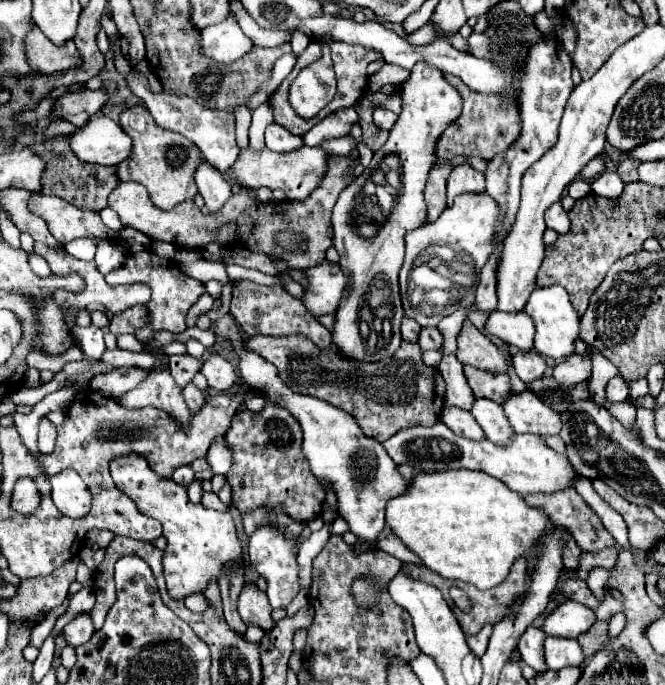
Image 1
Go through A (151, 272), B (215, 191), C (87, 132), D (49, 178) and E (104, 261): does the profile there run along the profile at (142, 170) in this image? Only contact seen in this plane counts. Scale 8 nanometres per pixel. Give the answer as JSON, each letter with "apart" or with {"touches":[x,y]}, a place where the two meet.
{"A":"apart","B":{"touches":[195,178]},"C":{"touches":[131,146]},"D":{"touches":[117,174]},"E":"apart"}

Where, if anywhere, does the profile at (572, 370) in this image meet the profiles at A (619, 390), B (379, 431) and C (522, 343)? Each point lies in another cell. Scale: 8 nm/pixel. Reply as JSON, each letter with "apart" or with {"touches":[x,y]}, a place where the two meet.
{"A":"apart","B":"apart","C":"apart"}

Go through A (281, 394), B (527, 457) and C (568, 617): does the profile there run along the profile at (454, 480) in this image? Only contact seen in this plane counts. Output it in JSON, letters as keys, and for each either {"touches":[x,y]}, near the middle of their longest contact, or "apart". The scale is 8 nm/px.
{"A":{"touches":[392,497]},"B":{"touches":[485,473]},"C":"apart"}

